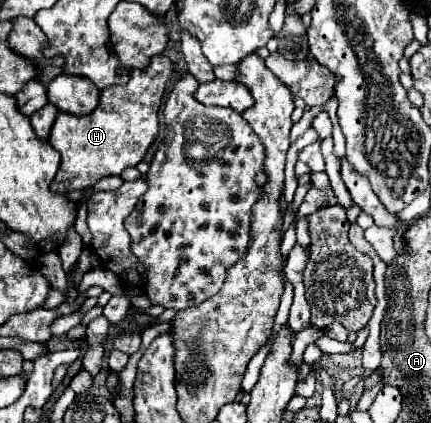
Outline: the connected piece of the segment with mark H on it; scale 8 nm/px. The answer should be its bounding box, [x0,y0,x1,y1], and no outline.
[50,55,172,193]

